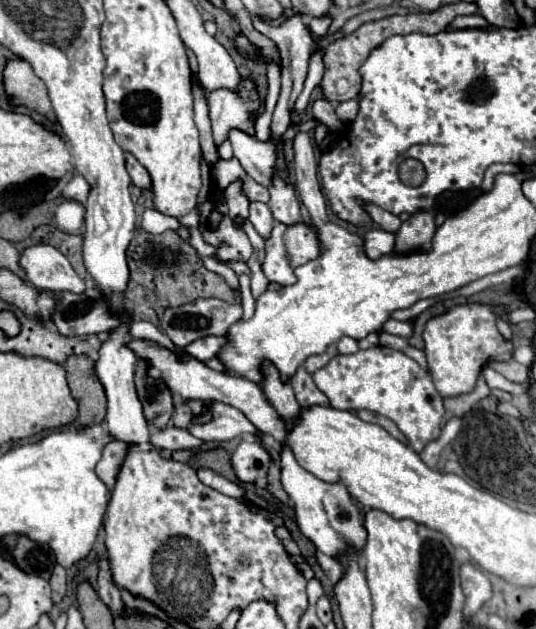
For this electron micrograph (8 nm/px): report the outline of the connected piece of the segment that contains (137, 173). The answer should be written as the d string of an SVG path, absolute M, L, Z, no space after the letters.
M130 152L126 154L126 170L138 188L150 188L150 176L148 176L146 168Z

